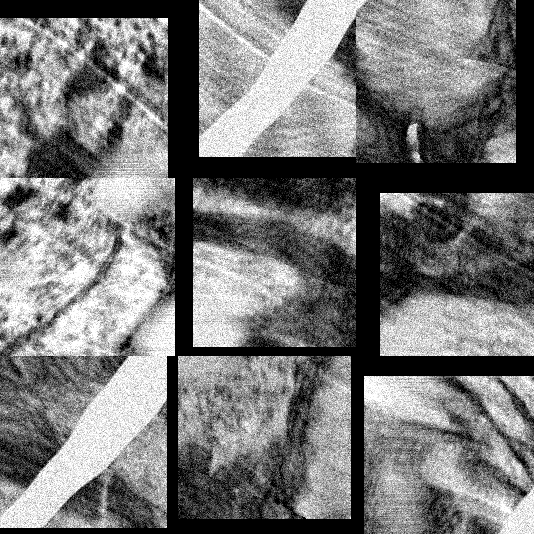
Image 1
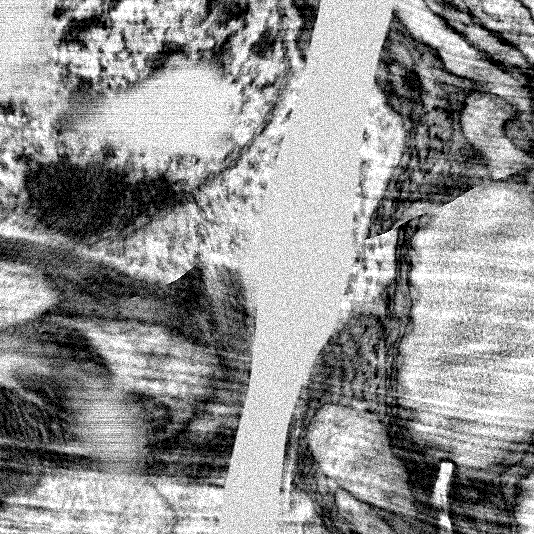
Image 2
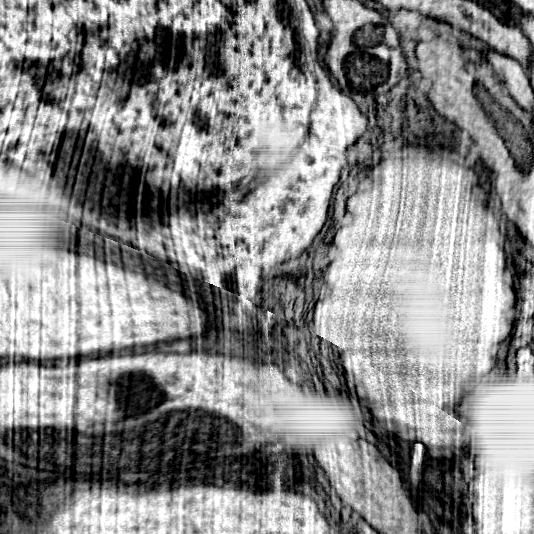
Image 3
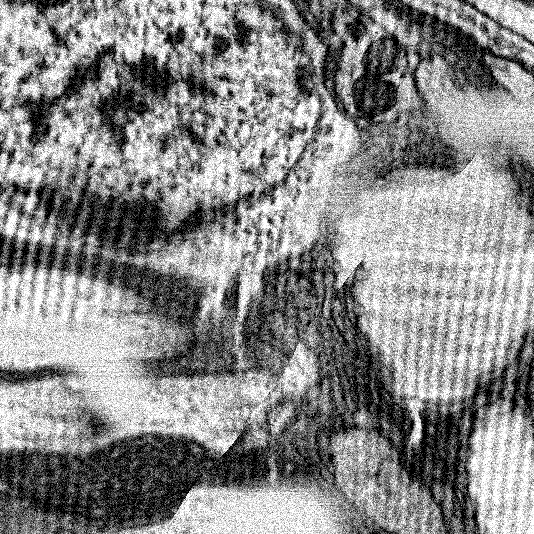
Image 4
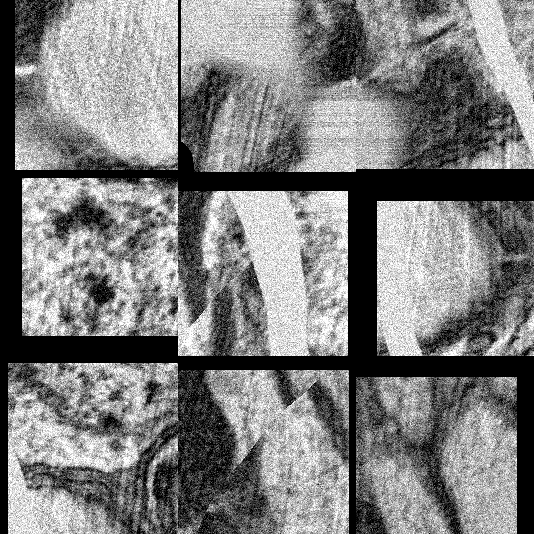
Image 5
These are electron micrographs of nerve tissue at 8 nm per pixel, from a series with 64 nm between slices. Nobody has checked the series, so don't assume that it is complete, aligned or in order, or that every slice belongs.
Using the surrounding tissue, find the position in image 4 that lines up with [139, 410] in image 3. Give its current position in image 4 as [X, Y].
[93, 438]

